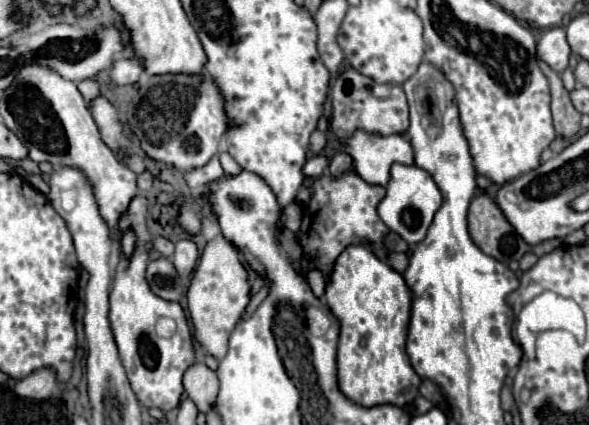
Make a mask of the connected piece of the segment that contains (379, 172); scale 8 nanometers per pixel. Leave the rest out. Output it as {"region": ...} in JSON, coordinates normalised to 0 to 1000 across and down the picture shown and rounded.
{"region":[[[604,306],[598,325],[584,334],[584,358],[601,376],[601,400],[628,433],[659,433],[659,400],[666,386],[703,386],[703,358],[689,320],[635,320],[618,306]]]}

